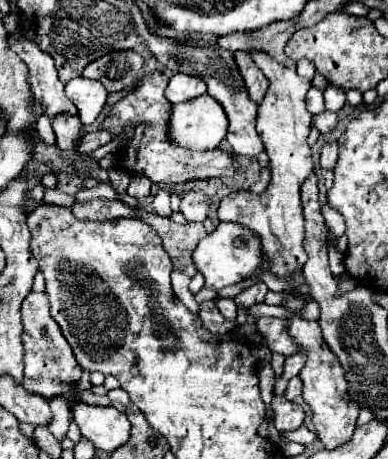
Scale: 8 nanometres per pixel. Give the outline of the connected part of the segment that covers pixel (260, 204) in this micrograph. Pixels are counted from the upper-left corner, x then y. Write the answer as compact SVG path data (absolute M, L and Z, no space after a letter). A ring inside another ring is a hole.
M253 51L253 61L269 79L269 91L259 103L257 115L257 131L265 143L265 151L271 161L271 183L258 195L250 191L232 192L223 197L217 215L219 221L233 221L243 227L251 227L259 233L263 241L263 253L271 261L271 273L287 279L291 273L305 265L307 253L303 249L305 239L305 221L301 207L301 185L313 171L311 149L307 145L307 137L311 130L311 113L305 109L305 95L311 89L307 79L301 79L293 69L279 65L267 53Z

